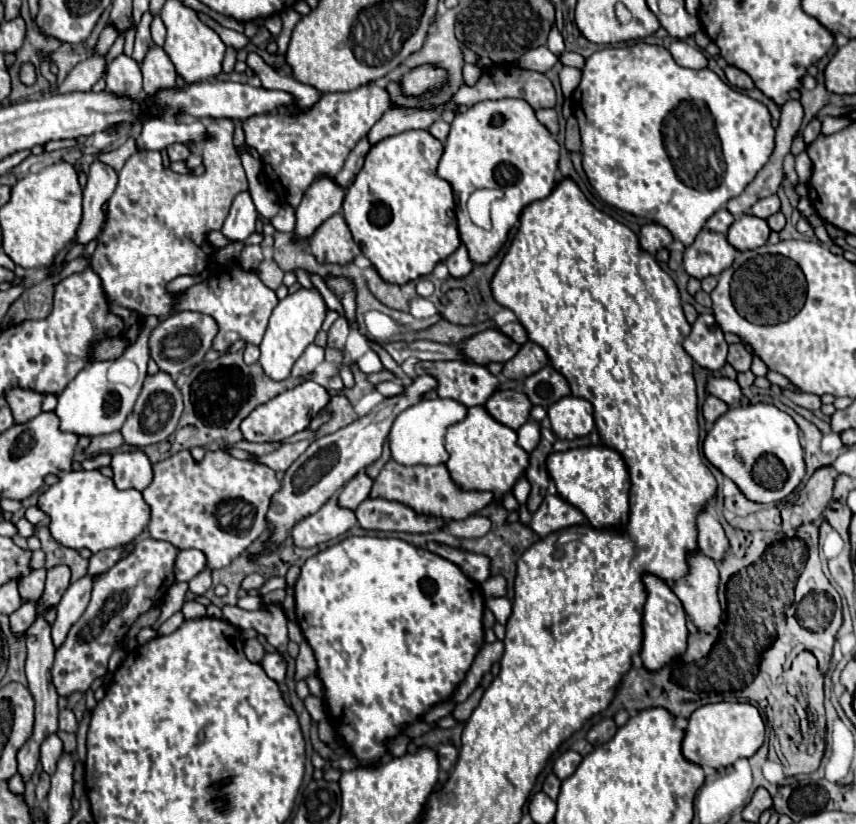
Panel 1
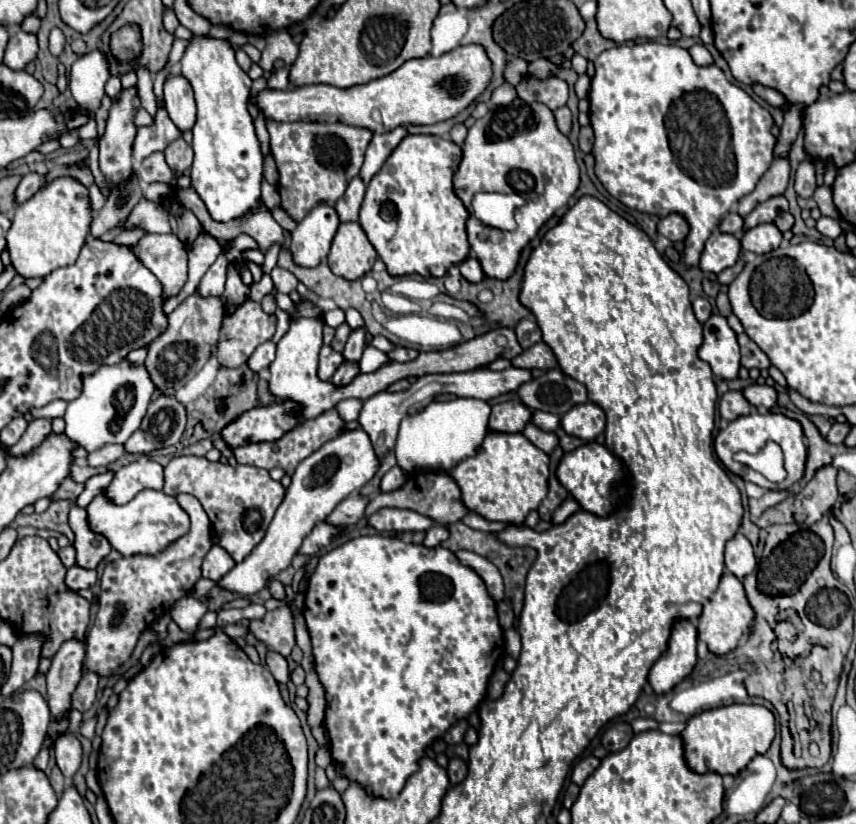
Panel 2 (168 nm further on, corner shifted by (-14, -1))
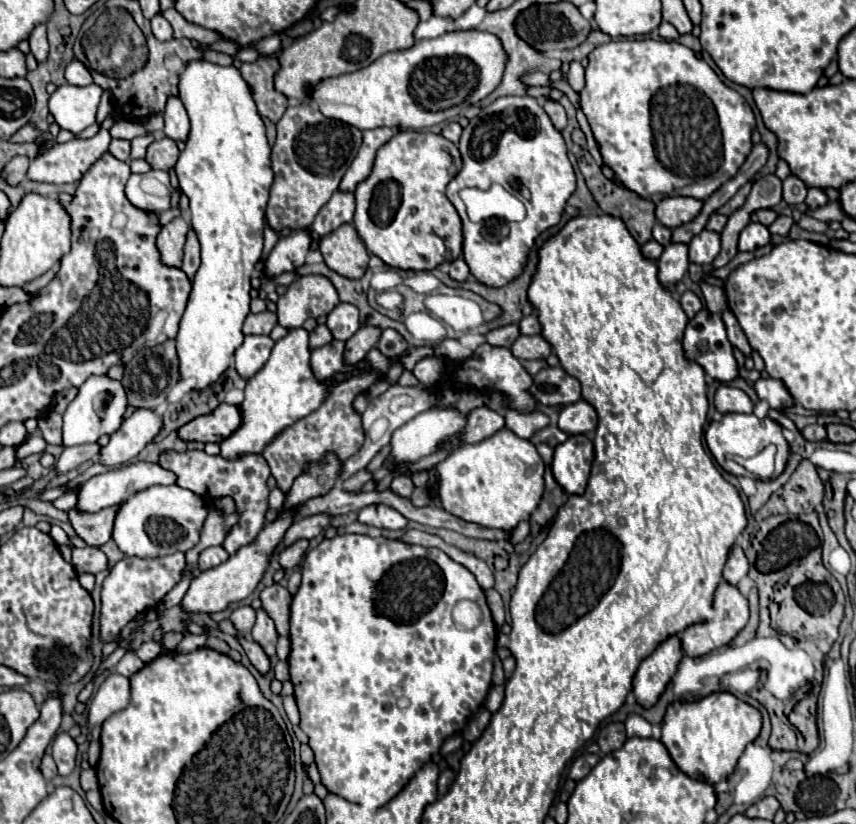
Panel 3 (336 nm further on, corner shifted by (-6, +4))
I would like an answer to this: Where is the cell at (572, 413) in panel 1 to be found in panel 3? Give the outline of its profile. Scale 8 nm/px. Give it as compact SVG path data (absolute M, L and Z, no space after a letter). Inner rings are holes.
M585 400L569 404L559 412L559 428L569 436L591 432L595 430L595 426L597 426L597 412Z

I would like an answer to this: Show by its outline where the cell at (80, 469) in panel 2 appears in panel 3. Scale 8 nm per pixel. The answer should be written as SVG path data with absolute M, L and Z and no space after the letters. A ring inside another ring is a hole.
M39 430L27 440L27 442L23 442L21 446L19 446L19 452L17 452L17 456L19 458L27 458L29 454L38 454L45 451L47 446L46 441L39 434Z

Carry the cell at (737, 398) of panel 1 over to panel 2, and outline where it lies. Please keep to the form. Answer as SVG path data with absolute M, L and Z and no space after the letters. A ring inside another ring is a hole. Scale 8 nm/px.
M749 385L747 389L743 389L743 395L755 407L765 405L767 409L771 409L773 405L777 405L777 391L769 385Z

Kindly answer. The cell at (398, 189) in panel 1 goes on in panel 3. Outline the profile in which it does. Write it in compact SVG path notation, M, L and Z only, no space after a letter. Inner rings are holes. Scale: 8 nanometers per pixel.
M403 130L383 144L377 150L377 160L369 178L355 188L357 210L353 226L357 228L367 250L379 256L387 266L401 270L433 270L441 262L453 262L459 258L463 244L461 220L455 206L445 196L445 186L459 172L459 168L461 156L457 146L441 134Z

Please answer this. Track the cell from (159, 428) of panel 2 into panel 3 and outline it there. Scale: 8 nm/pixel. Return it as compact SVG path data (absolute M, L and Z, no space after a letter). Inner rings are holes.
M151 408L135 410L129 418L123 420L119 432L111 434L107 446L103 446L101 462L105 466L121 466L135 458L153 438L161 432L163 418L157 416Z

